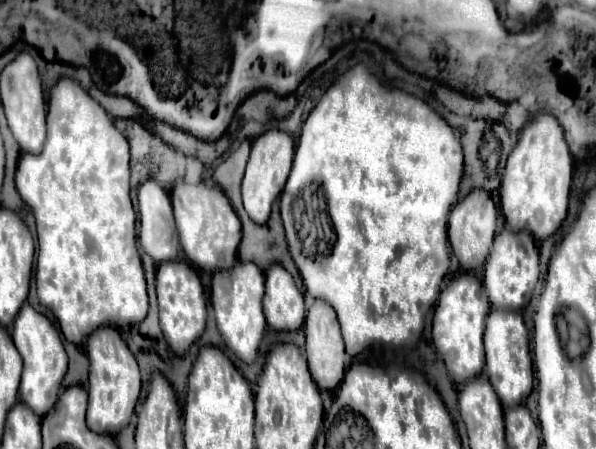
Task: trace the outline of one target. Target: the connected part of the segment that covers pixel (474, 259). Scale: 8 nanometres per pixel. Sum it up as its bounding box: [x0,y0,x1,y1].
[448,190,496,272]

